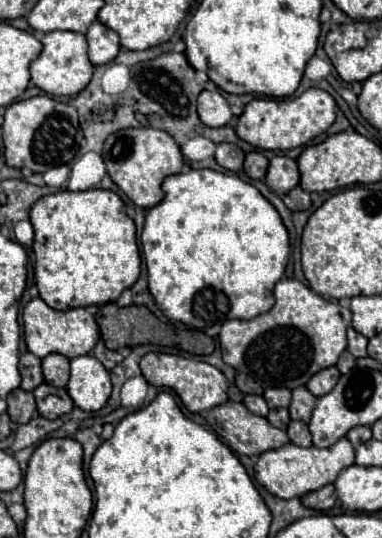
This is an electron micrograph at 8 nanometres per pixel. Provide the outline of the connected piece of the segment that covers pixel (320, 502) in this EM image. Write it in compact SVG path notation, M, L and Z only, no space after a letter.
M326 485L326 487L316 489L312 493L306 493L302 497L302 505L310 507L310 509L316 509L316 511L332 509L334 503L336 503L336 489L334 489L334 485Z

